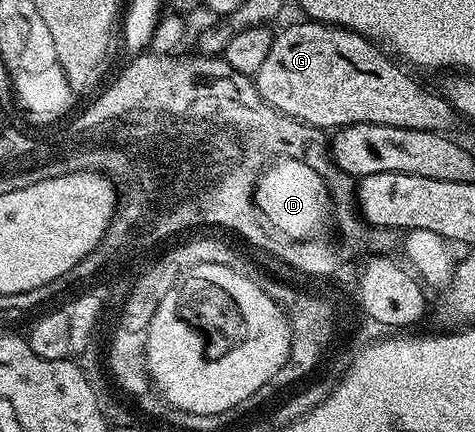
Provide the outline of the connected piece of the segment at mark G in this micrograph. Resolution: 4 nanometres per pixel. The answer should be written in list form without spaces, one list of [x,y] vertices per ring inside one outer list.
[[[300,19],[297,25],[288,25],[273,36],[270,55],[258,67],[254,80],[266,104],[321,131],[358,123],[448,131],[458,121],[456,110],[439,92],[423,89],[399,67],[383,48],[353,29]]]

